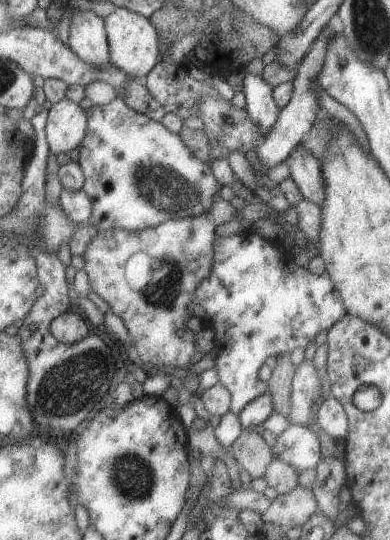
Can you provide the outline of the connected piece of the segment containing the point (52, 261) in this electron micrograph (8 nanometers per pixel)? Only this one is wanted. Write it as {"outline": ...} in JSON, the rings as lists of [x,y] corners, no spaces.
{"outline":[[[35,249],[30,255],[35,261],[36,276],[44,290],[33,301],[31,311],[20,321],[16,334],[29,367],[25,401],[29,405],[35,425],[41,430],[58,428],[63,432],[73,432],[76,426],[84,423],[83,419],[96,403],[107,398],[118,357],[99,337],[93,335],[87,335],[72,345],[58,343],[53,338],[49,325],[69,306],[70,285],[65,282],[65,266],[53,251],[45,253],[41,249]]]}

